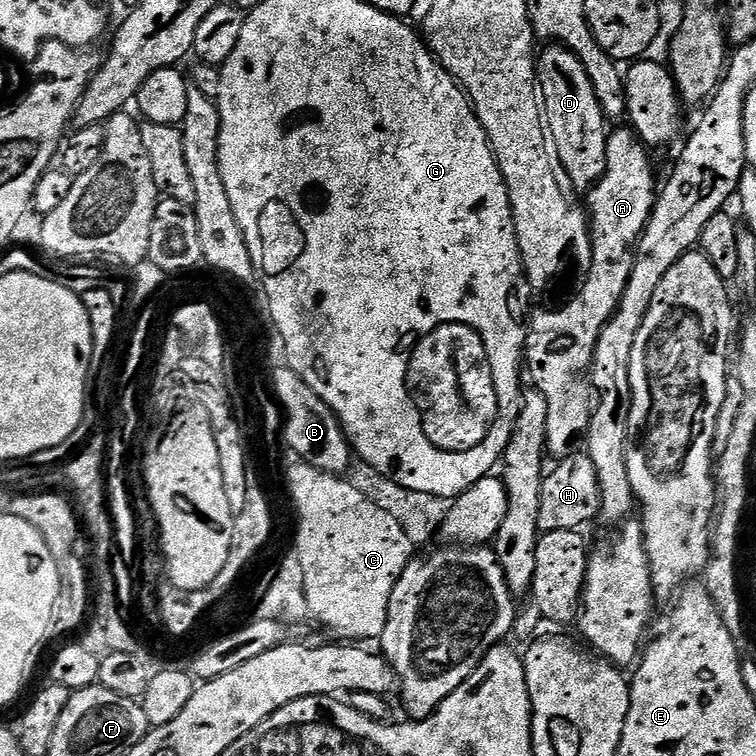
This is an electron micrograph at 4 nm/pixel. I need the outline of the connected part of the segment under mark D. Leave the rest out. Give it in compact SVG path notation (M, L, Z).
M560 44L545 48L548 49L539 53L536 62L536 82L550 144L567 183L573 189L591 190L606 170L609 134L609 129L604 128L606 117L598 102L594 82L590 82L590 74L586 74L586 66L582 66L578 54Z

